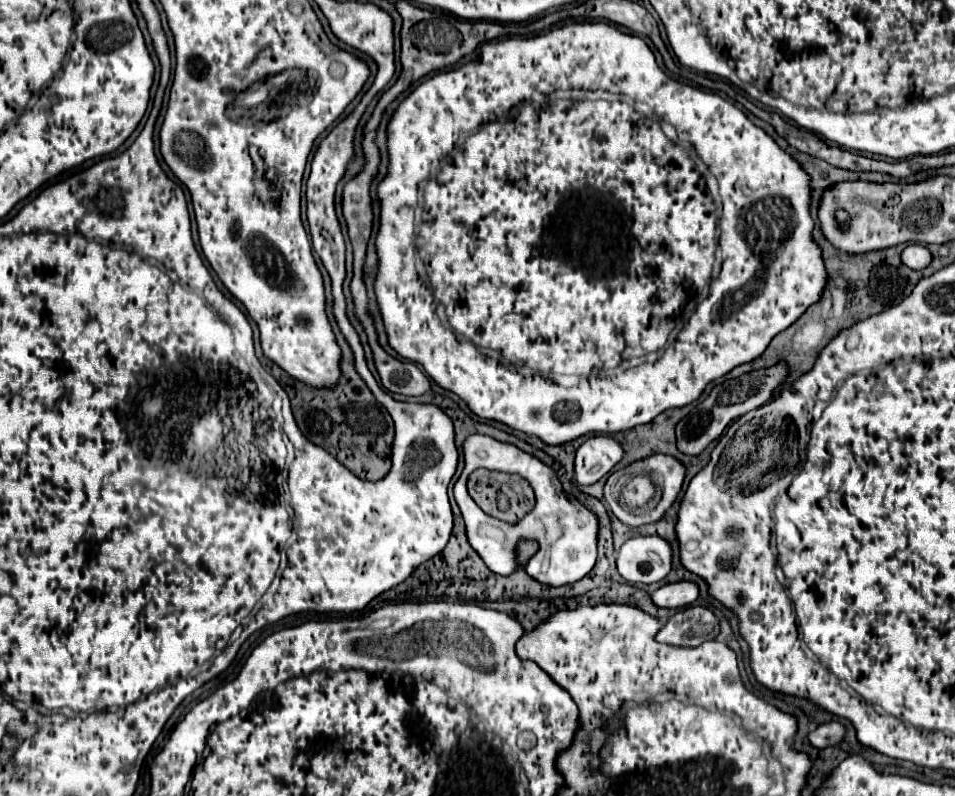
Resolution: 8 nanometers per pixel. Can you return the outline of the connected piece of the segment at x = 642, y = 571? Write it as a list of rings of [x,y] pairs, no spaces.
[[[661,536],[629,538],[617,556],[617,570],[627,582],[653,584],[671,572],[673,548]]]

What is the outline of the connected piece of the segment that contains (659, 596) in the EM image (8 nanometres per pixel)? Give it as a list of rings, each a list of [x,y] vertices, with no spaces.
[[[681,580],[661,586],[651,594],[651,598],[659,608],[683,608],[699,598],[699,586],[695,582]]]

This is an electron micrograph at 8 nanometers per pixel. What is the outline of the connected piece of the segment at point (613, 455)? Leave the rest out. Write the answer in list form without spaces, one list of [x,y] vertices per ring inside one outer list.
[[[589,436],[575,454],[577,484],[587,486],[601,480],[623,458],[623,446],[613,436]]]

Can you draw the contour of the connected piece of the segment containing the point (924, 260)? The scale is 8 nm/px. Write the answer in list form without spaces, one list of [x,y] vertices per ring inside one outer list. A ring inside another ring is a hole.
[[[913,244],[913,246],[907,246],[903,250],[901,260],[903,260],[905,266],[909,266],[913,270],[923,270],[933,262],[933,256],[931,256],[931,252],[927,248],[923,248],[919,244]]]

